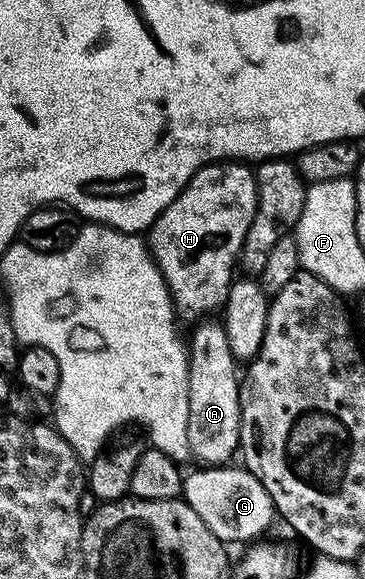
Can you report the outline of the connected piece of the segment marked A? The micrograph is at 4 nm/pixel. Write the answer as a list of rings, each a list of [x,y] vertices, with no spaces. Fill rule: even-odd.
[[[206,318],[193,325],[194,334],[188,338],[188,410],[186,420],[186,444],[194,451],[194,456],[206,466],[222,466],[235,459],[239,451],[240,438],[240,364],[228,350],[228,334],[224,326],[214,318]]]

